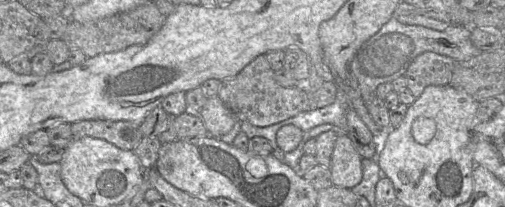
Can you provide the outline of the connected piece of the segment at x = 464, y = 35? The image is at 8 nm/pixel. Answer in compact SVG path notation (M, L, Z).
M392 17L359 47L349 64L348 74L356 80L360 95L365 102L374 95L377 86L403 76L414 58L423 52L435 52L458 61L478 55L481 50L472 43L470 28L470 26L451 25L439 31L419 25L403 24Z

